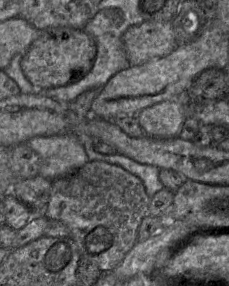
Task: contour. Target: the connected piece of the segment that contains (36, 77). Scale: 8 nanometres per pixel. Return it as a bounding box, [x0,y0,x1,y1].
[20,27,97,90]

